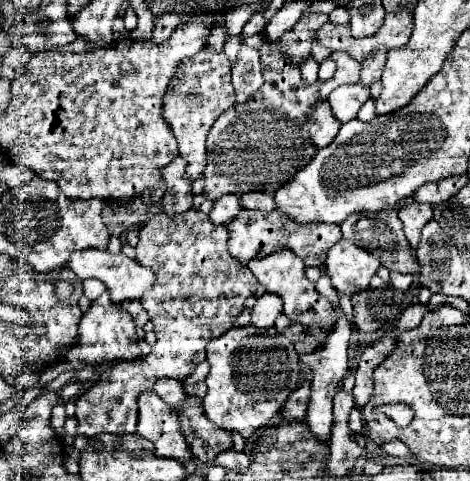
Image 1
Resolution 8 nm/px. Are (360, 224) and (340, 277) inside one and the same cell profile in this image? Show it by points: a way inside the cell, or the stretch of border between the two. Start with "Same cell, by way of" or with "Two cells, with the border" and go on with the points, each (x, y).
Two cells, with the border (342, 237), (355, 243), (359, 248), (370, 252), (373, 256), (379, 257), (382, 265)

